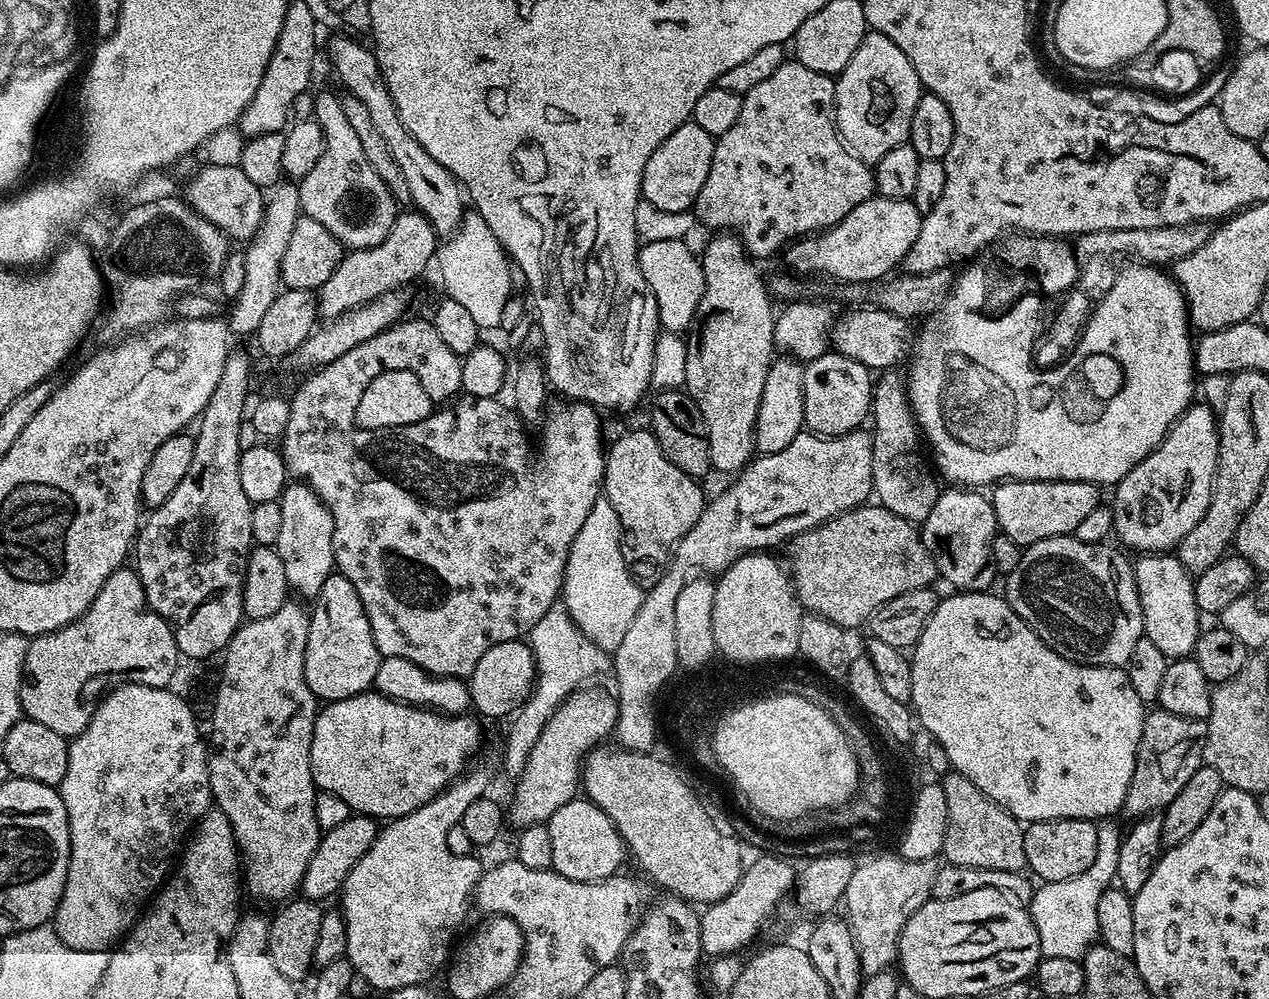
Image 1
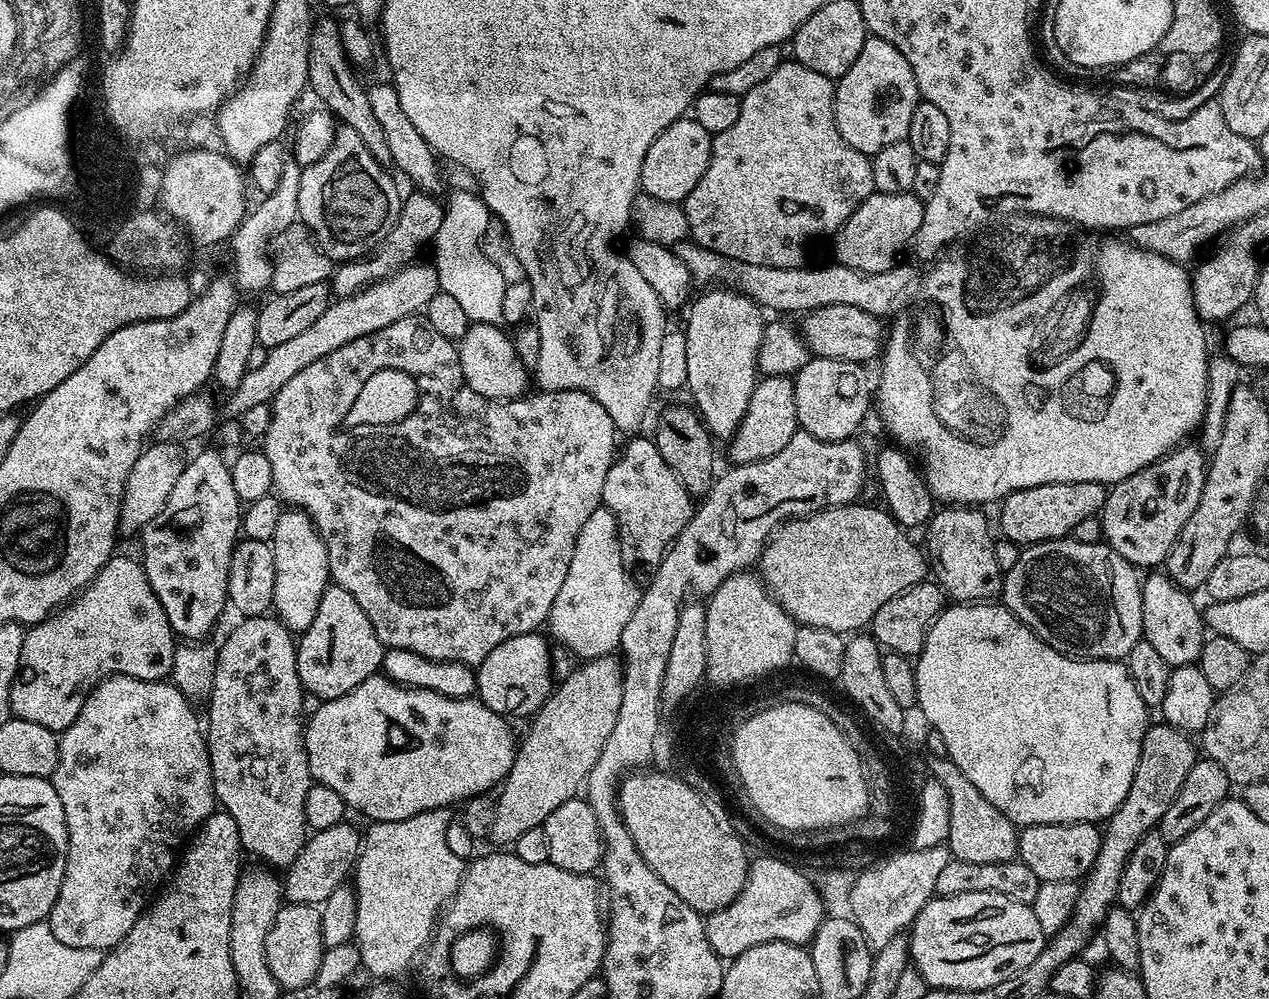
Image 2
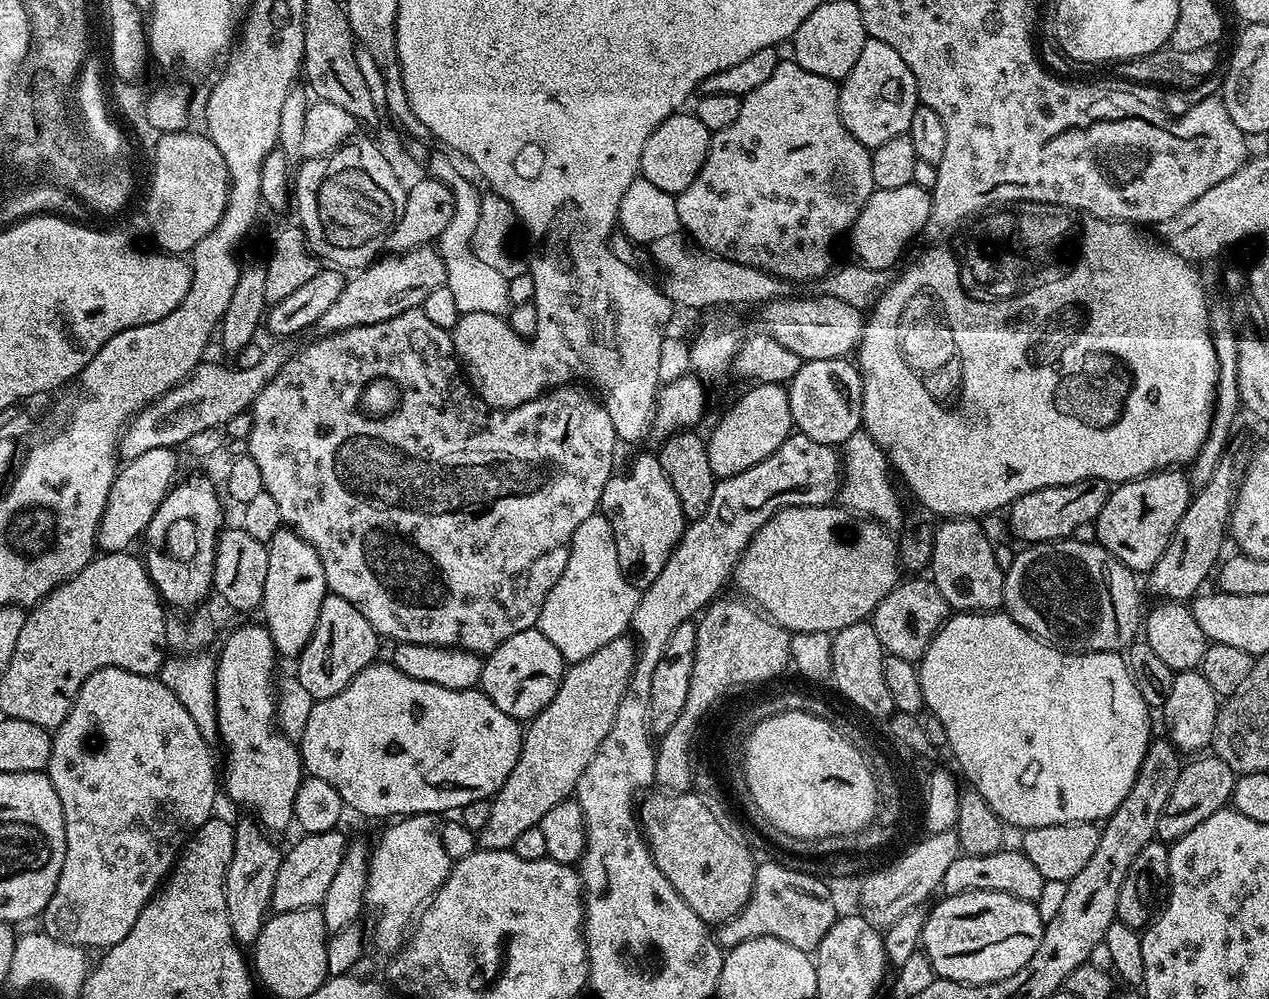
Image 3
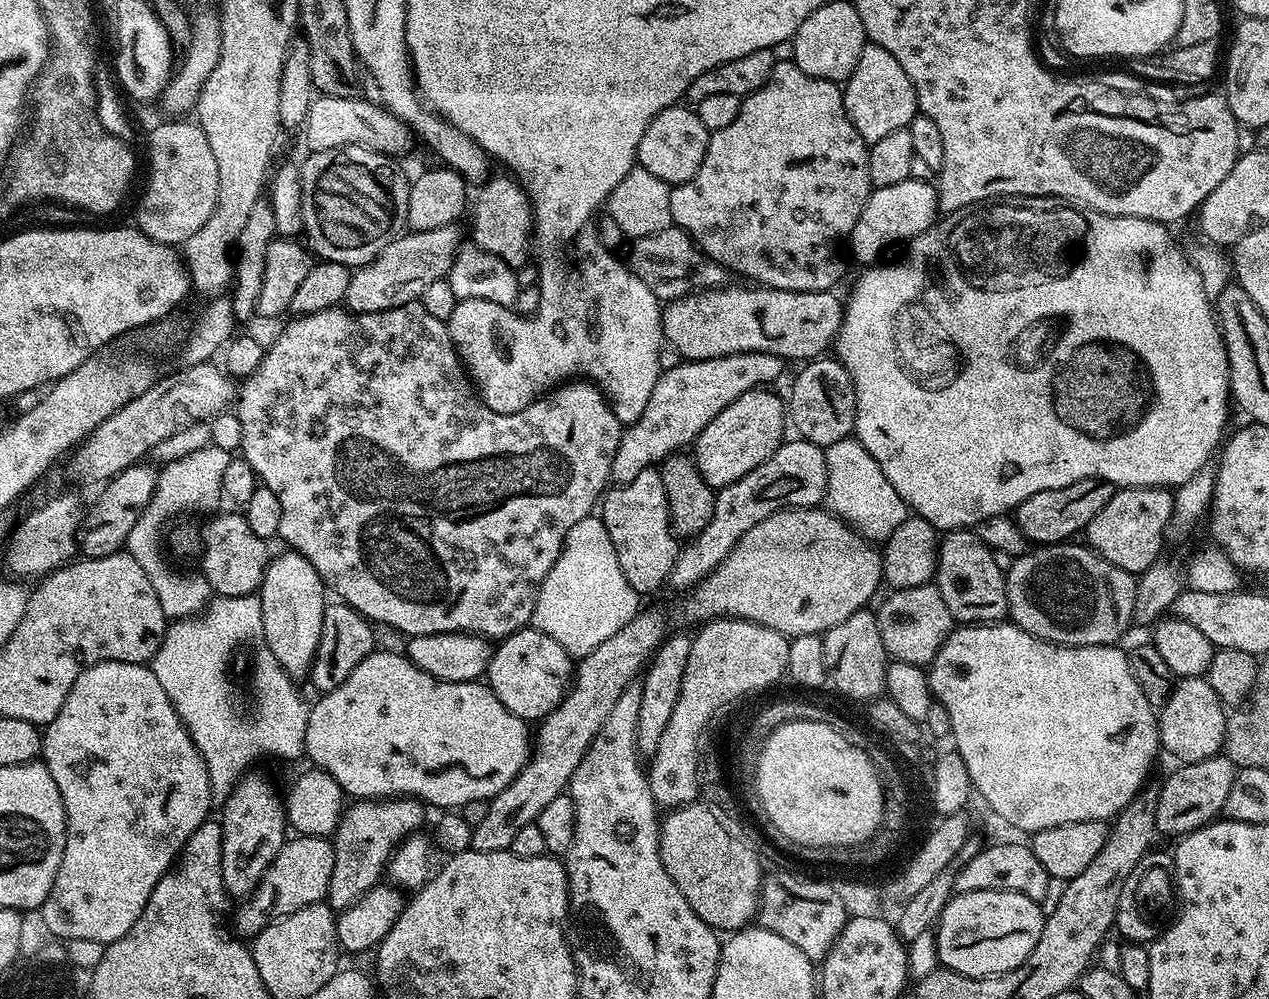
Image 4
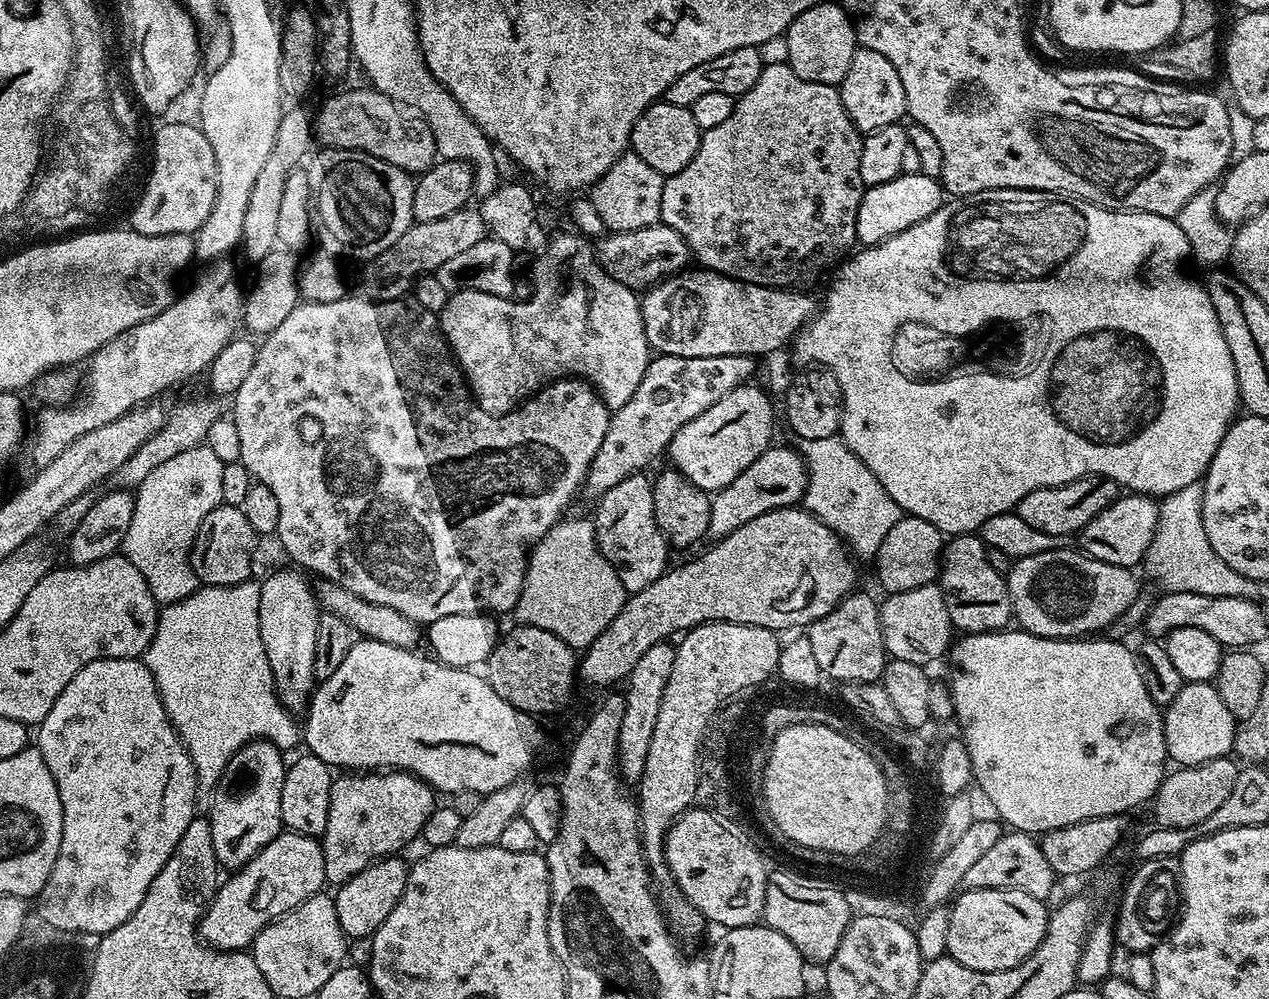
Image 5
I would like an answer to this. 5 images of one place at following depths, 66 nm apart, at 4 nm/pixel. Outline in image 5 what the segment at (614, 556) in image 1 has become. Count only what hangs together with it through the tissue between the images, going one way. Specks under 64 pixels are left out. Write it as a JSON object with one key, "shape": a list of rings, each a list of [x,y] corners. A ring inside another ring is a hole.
{"shape":[[[588,520],[561,522],[552,528],[532,549],[528,562],[528,572],[524,576],[524,589],[520,601],[514,609],[529,628],[546,630],[573,650],[586,650],[618,618],[626,603],[626,593],[614,566],[610,563],[596,540],[597,525]]]}

